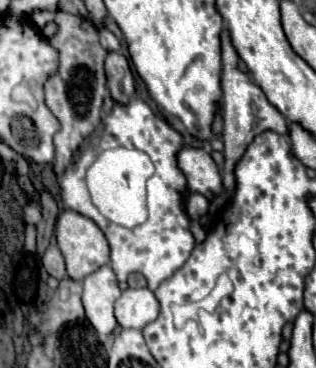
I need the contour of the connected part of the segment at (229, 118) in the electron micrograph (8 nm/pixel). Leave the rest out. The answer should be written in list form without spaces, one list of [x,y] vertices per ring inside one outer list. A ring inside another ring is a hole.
[[[225,30],[221,32],[221,60],[223,60],[223,74],[221,74],[223,98],[221,98],[221,108],[223,108],[223,138],[225,138],[223,186],[225,186],[227,194],[233,196],[233,192],[235,192],[233,166],[243,156],[247,144],[251,144],[251,140],[257,134],[265,132],[265,130],[287,134],[287,120],[281,116],[281,112],[277,112],[277,108],[273,104],[269,104],[267,96],[251,80],[251,76],[239,68],[241,60],[237,56],[237,52],[233,52],[233,44],[229,44],[229,36],[225,36]]]

